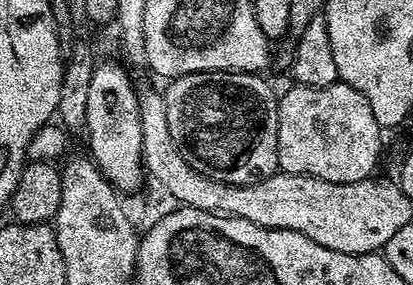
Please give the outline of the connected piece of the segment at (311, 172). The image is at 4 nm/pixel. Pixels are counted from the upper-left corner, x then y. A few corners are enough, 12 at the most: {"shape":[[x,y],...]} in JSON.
{"shape":[[344,83],[278,96],[278,166],[375,175],[384,129]]}

